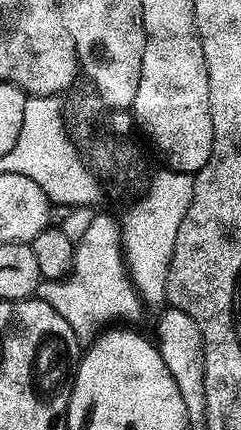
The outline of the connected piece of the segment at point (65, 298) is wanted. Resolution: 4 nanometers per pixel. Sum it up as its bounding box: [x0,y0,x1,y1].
[36,213,143,348]

